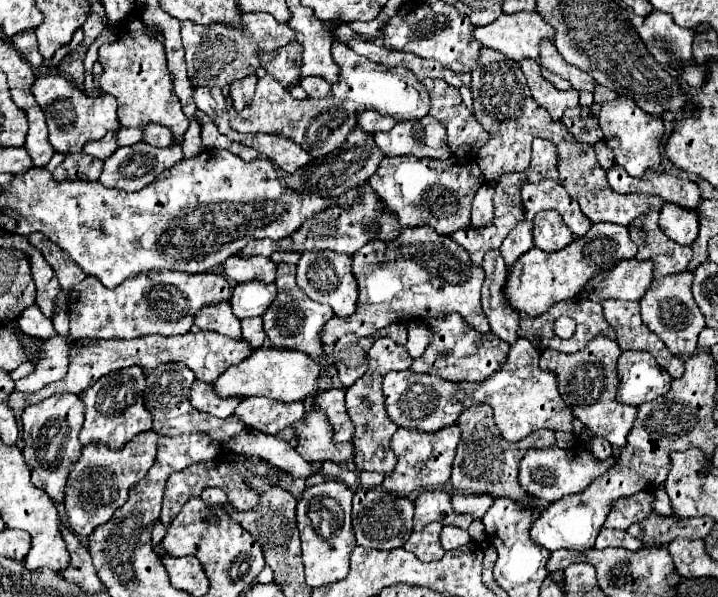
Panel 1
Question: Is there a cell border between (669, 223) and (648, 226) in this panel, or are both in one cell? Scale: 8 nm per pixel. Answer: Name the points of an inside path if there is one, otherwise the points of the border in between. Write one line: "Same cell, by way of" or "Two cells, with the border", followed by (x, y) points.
Two cells, with the border (659, 211), (658, 226), (660, 227), (660, 230), (666, 236), (668, 236), (670, 240), (676, 242), (676, 244), (691, 247)

